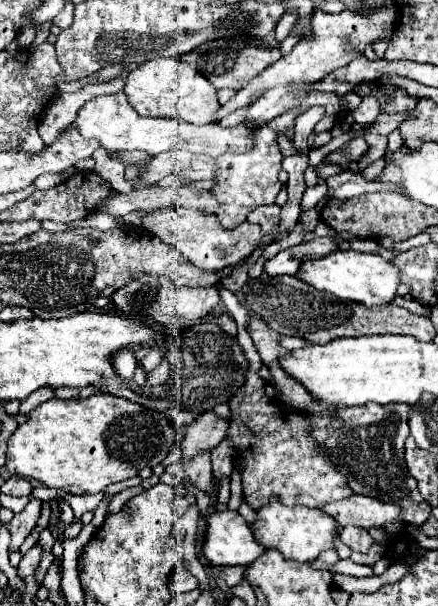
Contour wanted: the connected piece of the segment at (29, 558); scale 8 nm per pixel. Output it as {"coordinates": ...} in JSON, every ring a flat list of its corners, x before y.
{"coordinates":[[33,545,33,547,23,555,21,563,17,565,17,577,21,577,21,579,29,577,29,575,35,571,35,567,37,567,39,557,41,557,41,547,39,547,39,545]]}

